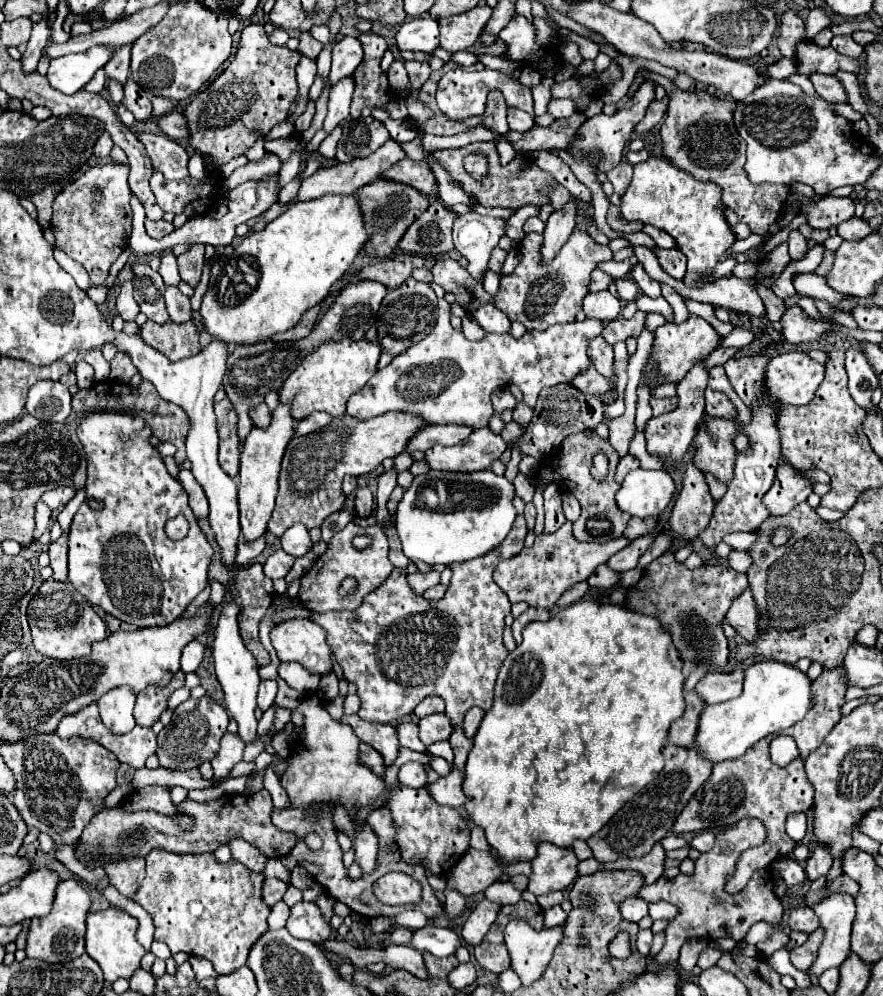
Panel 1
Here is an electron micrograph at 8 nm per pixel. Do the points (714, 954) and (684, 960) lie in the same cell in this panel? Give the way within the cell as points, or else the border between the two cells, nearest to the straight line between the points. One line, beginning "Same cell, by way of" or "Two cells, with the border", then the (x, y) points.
Two cells, with the border (697, 966), (697, 961), (699, 960), (700, 952), (704, 951), (705, 949), (708, 949), (710, 946)

